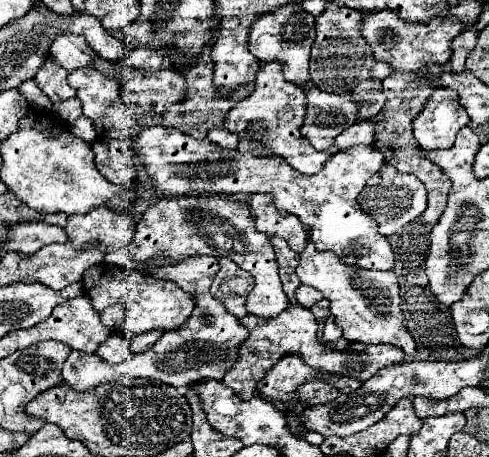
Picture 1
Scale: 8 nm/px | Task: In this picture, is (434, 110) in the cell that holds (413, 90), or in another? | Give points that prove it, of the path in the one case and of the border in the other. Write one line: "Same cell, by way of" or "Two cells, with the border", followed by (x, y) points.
Two cells, with the border (425, 153), (415, 139), (412, 126), (415, 117), (423, 111), (426, 102), (429, 101), (431, 95), (438, 88)

